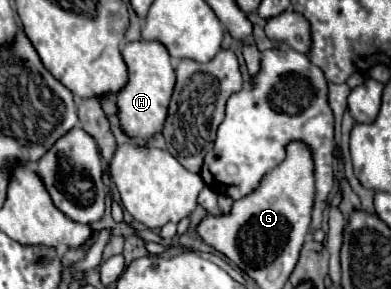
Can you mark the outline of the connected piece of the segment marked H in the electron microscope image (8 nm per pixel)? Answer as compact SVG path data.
M157 41L125 43L121 53L129 73L127 85L121 91L117 91L117 109L119 109L117 115L119 115L121 129L133 139L141 139L141 141L153 139L163 129L167 107L175 85L175 71L171 67L171 57L167 49Z

